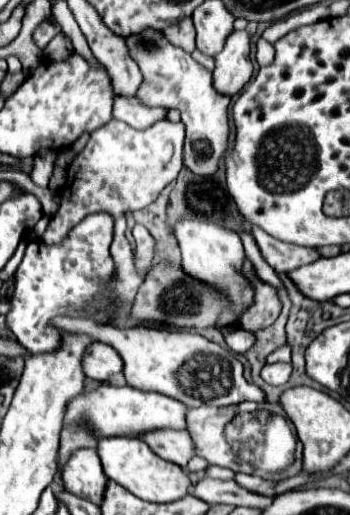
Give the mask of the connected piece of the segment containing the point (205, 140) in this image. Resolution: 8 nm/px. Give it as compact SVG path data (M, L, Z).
M145 30L137 36L125 40L131 52L131 58L139 64L143 72L143 84L137 92L137 98L147 106L163 106L167 110L181 110L181 120L187 128L185 134L185 168L199 176L213 176L219 170L221 156L227 150L229 140L229 98L219 94L213 88L211 72L199 66L191 54L183 52L177 46L171 46L161 32Z

